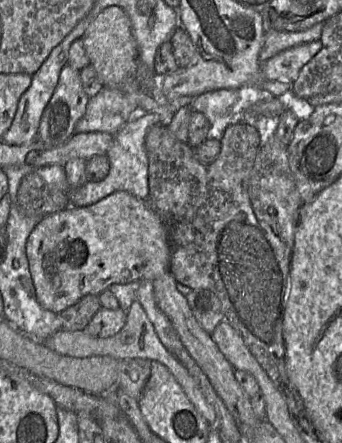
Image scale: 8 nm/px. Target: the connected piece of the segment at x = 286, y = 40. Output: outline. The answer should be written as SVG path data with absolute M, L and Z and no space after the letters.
M324 22L316 23L308 29L298 32L267 31L264 37L263 47L259 53L260 63L264 64L283 50L319 40L323 25Z

